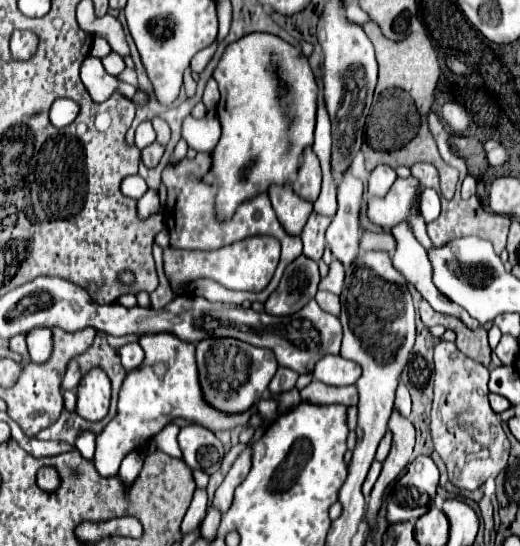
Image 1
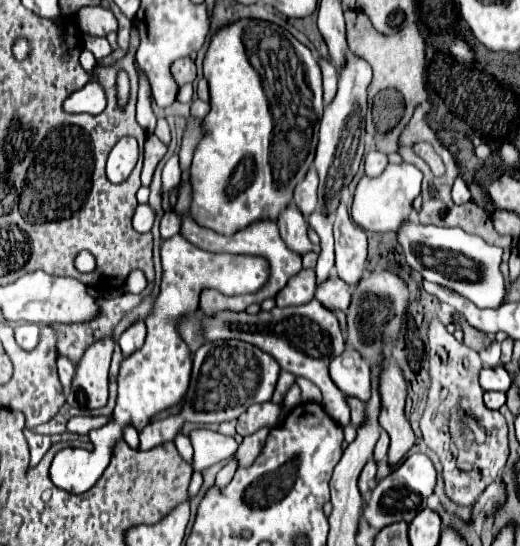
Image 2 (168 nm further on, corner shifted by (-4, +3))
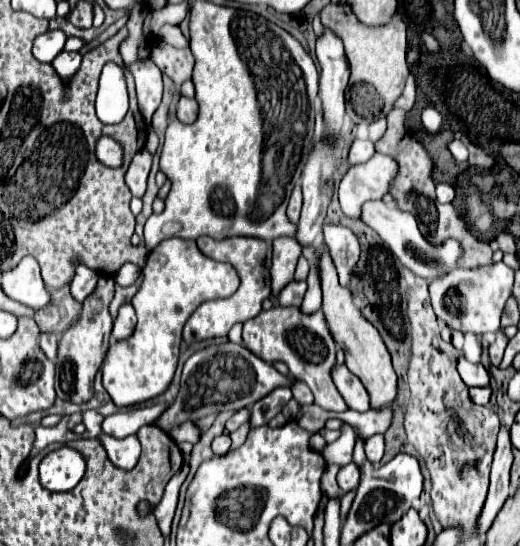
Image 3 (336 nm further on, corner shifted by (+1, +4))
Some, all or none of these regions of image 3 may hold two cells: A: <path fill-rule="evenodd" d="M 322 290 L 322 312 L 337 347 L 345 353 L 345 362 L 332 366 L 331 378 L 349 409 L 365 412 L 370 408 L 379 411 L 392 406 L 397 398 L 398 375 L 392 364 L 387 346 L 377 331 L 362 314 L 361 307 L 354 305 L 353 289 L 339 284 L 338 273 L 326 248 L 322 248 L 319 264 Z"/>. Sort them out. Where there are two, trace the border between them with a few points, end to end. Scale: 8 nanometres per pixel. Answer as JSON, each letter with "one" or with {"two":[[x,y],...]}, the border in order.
{"A":{"two":[[345,362],[346,366],[364,386],[369,397],[370,407]]}}

